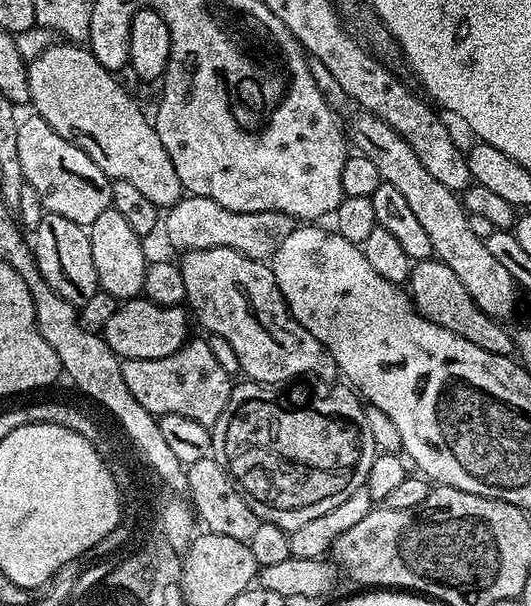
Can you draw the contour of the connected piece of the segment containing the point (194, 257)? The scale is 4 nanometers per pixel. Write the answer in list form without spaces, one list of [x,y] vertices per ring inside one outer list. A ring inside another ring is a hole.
[[[202,248],[190,250],[179,259],[182,281],[186,284],[186,306],[189,311],[205,326],[208,334],[220,334],[222,340],[230,343],[238,355],[238,364],[245,379],[265,384],[281,384],[291,378],[300,378],[303,374],[313,374],[316,378],[337,377],[336,362],[326,347],[290,312],[278,284],[274,280],[274,272],[267,261],[251,258],[242,252],[234,252],[234,248]]]

